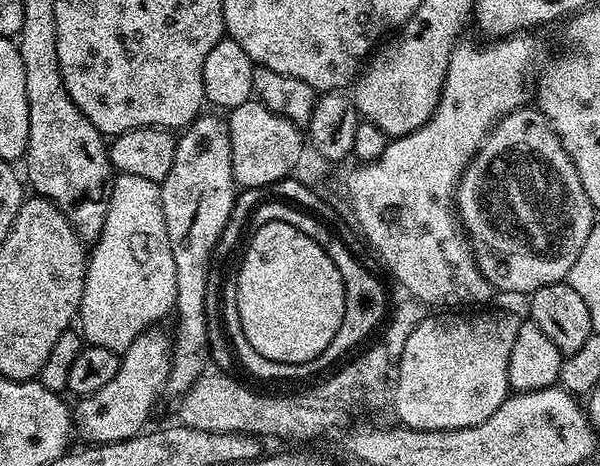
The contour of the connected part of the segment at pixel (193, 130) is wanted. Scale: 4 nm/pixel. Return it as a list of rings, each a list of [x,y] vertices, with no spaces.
[[[200,114],[199,118],[178,136],[175,144],[173,165],[159,188],[165,229],[169,237],[169,249],[173,252],[173,265],[177,269],[177,297],[175,298],[175,331],[171,341],[171,368],[167,378],[166,390],[172,391],[175,397],[191,388],[208,370],[209,352],[207,349],[207,318],[205,317],[205,293],[209,285],[211,272],[211,254],[225,229],[225,221],[229,221],[229,213],[233,213],[237,184],[233,177],[233,161],[231,160],[231,142],[226,118],[218,119],[215,115]]]

